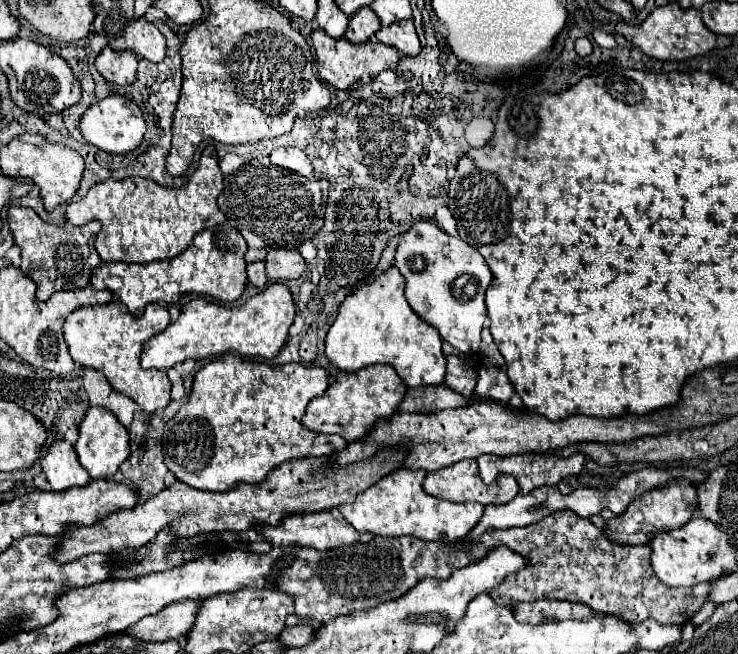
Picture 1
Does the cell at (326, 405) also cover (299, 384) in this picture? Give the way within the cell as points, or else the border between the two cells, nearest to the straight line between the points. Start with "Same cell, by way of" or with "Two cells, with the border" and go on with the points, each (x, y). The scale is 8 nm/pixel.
Two cells, with the border (331, 381), (328, 389), (326, 389), (326, 392), (321, 397), (316, 397), (308, 403), (301, 422), (313, 434), (338, 434), (348, 442)

